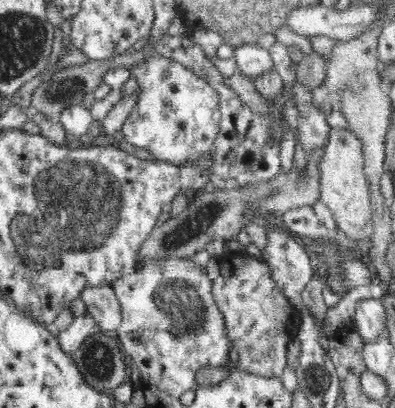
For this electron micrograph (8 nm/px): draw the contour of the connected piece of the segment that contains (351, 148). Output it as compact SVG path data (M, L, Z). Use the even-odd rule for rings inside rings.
M330 130L328 144L326 144L324 160L320 162L320 194L321 201L331 210L336 229L344 232L348 240L370 240L374 233L374 223L372 222L371 200L368 194L368 185L361 159L361 144L353 131Z

